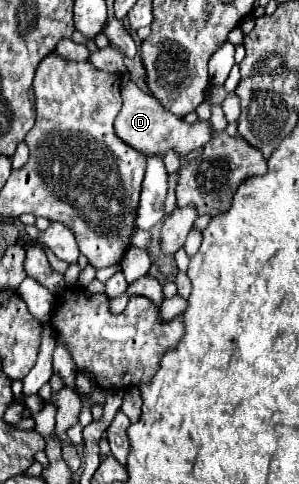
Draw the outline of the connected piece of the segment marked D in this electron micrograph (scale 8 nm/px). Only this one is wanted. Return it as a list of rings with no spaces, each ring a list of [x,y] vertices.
[[[129,82],[121,90],[121,94],[123,94],[123,108],[115,118],[115,134],[137,152],[145,156],[165,156],[169,150],[175,150],[183,158],[185,154],[203,148],[211,140],[211,132],[213,132],[211,122],[199,120],[195,124],[187,124],[185,120],[163,110],[163,106],[153,96],[137,88],[133,82]]]

